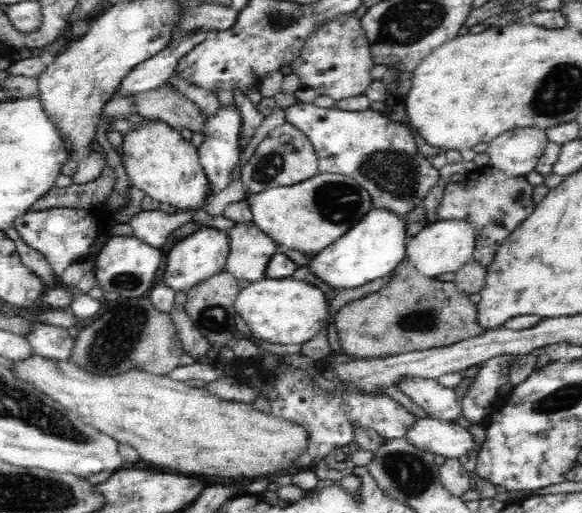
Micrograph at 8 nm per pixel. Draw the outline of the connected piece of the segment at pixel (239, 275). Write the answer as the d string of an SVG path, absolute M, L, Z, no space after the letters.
M235 222L235 226L227 232L230 252L225 270L238 280L244 279L251 284L265 279L267 264L279 251L276 243L255 222Z

